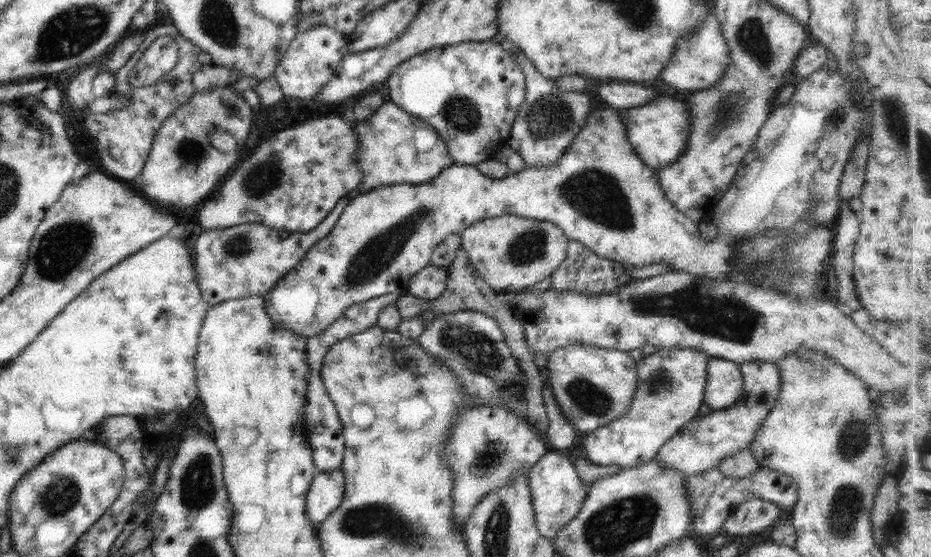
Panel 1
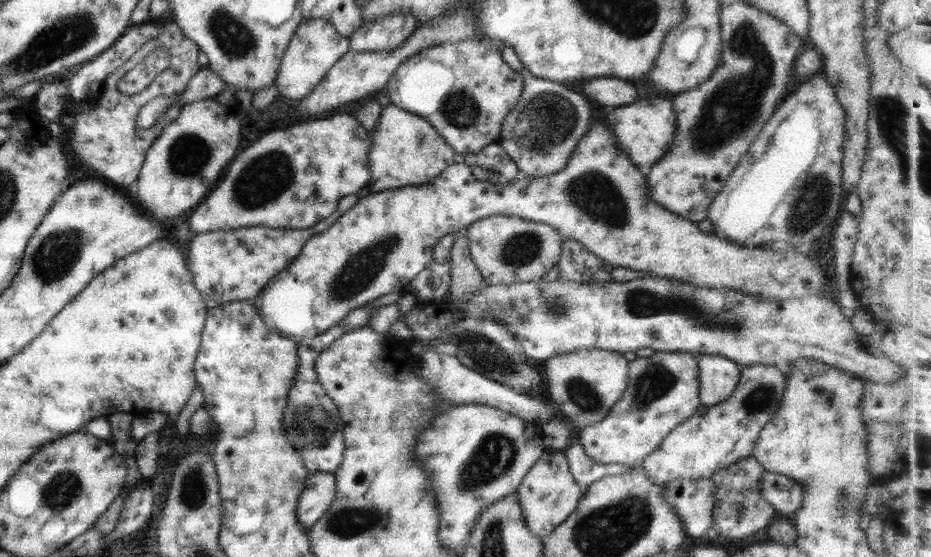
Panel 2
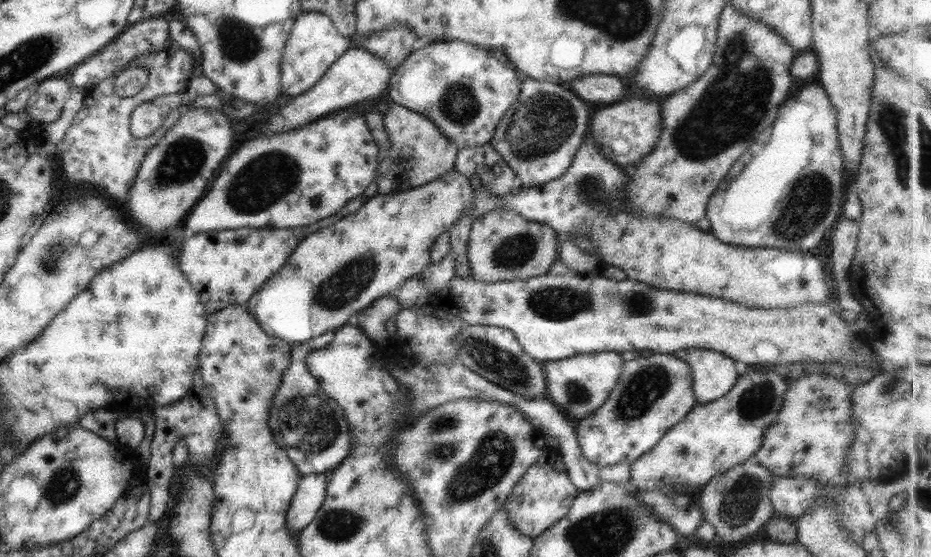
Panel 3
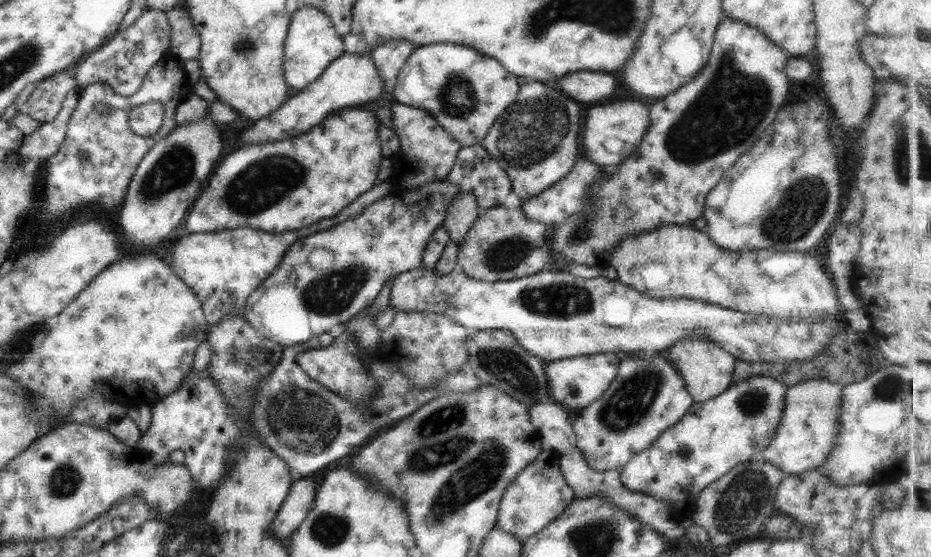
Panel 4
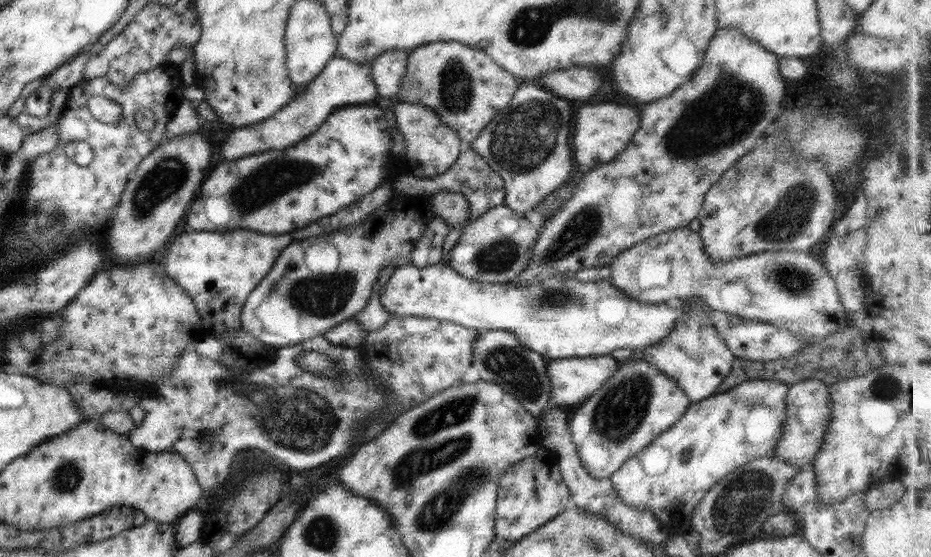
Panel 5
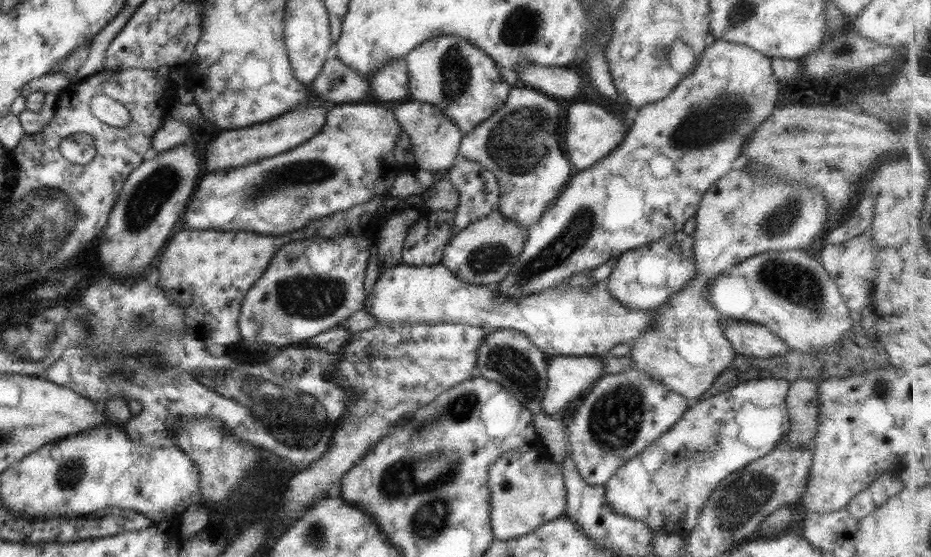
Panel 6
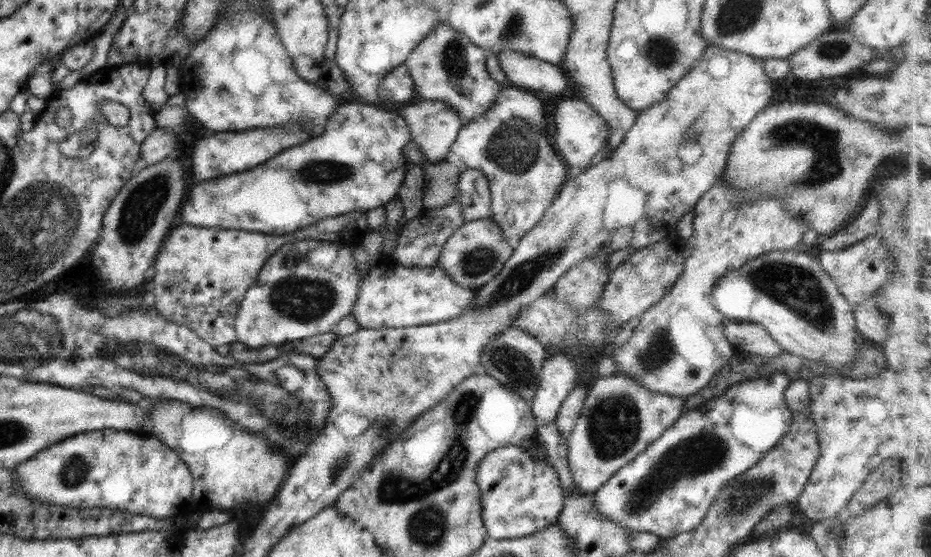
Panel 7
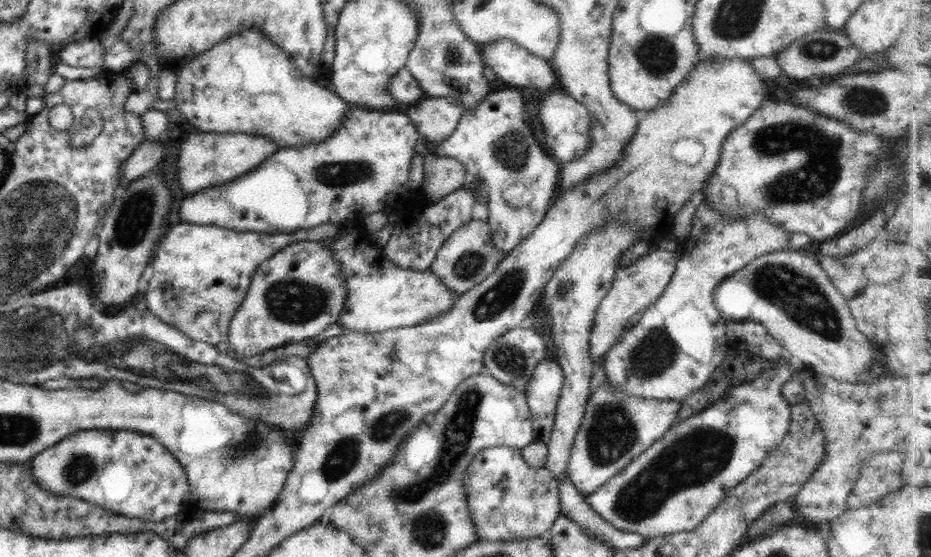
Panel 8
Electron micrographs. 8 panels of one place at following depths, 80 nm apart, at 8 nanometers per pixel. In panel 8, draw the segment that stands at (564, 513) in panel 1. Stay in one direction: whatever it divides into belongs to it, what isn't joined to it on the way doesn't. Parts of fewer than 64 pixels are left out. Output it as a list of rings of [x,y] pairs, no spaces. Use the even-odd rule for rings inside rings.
[[[492,447],[478,451],[467,466],[464,477],[468,510],[477,530],[478,541],[522,541],[541,536],[553,525],[561,512],[559,501],[559,481],[545,467],[532,468],[521,455],[518,447]]]

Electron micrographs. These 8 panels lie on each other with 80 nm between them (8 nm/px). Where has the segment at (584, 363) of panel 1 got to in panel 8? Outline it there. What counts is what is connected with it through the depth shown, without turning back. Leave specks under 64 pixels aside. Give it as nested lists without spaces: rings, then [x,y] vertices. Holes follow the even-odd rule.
[[[551,357],[537,364],[528,381],[524,395],[532,415],[535,446],[545,447],[550,440],[562,385],[561,366]]]

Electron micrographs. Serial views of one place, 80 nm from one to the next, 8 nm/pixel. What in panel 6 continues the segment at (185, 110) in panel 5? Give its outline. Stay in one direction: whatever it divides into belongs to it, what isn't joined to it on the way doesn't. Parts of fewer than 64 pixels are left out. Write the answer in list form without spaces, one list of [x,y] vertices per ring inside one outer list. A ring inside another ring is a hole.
[[[165,118],[160,128],[152,136],[151,154],[166,152],[175,146],[184,145],[193,137],[194,133],[190,130],[188,122]]]

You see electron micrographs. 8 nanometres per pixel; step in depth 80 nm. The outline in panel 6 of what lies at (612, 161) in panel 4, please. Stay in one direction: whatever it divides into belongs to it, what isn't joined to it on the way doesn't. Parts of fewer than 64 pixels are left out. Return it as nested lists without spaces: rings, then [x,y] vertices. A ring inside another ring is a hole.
[[[584,98],[565,102],[564,110],[562,146],[576,172],[590,168],[612,150],[618,148],[630,130],[631,121],[626,117],[617,116],[606,107],[588,104]]]

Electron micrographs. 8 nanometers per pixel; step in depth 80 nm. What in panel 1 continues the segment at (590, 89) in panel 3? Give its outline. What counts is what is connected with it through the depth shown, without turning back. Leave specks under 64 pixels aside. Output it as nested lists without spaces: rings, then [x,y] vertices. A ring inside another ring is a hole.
[[[614,81],[608,84],[600,84],[596,88],[596,94],[600,100],[608,102],[614,109],[624,110],[644,106],[656,98],[660,98],[660,92],[652,88],[642,87],[638,84]]]

